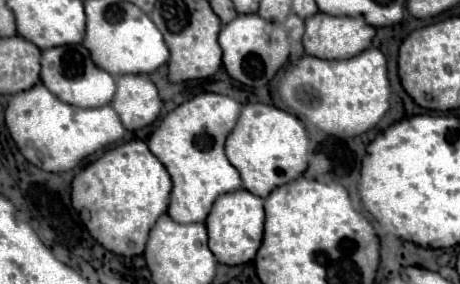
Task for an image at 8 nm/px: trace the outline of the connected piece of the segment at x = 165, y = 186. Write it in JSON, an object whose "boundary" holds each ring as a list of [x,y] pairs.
{"boundary":[[[131,140],[105,152],[99,160],[91,162],[85,170],[81,170],[73,180],[71,198],[73,208],[79,214],[87,212],[87,220],[83,220],[83,224],[105,250],[119,256],[139,256],[145,250],[151,226],[157,222],[161,214],[165,214],[169,206],[169,192],[171,192],[171,178],[165,166],[151,154],[151,150],[143,140]]]}

